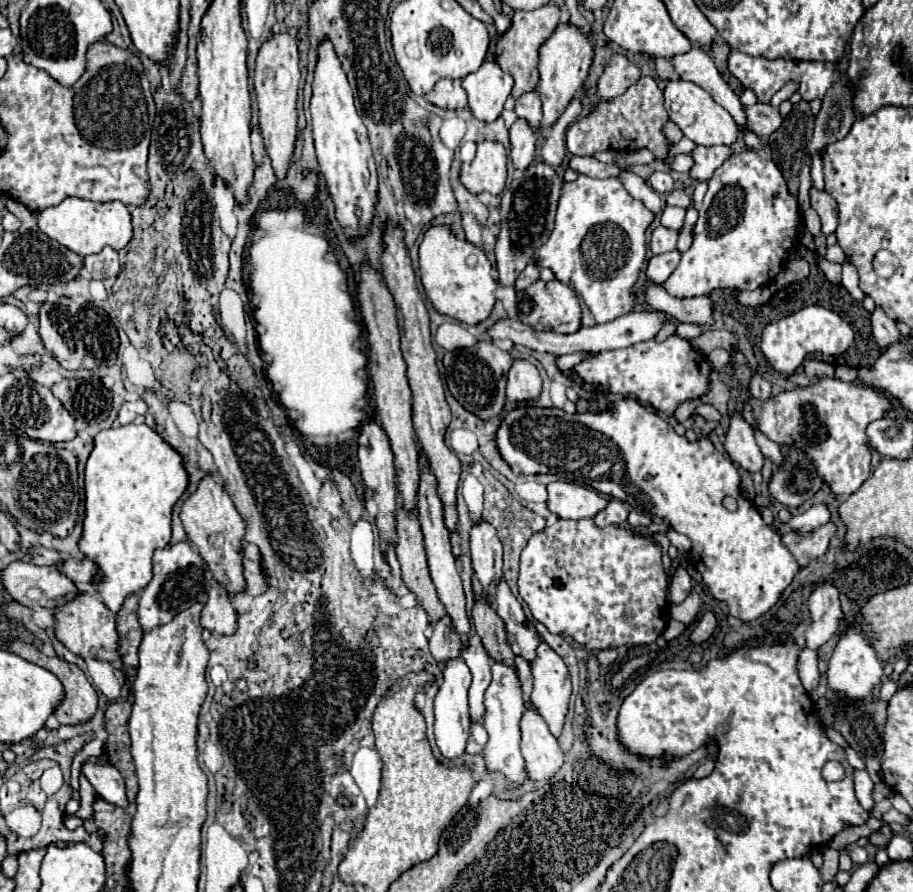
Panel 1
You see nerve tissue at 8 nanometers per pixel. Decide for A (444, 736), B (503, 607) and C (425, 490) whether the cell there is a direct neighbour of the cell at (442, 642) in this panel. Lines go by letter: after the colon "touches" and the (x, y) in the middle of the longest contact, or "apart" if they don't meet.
A: touches (451, 660)
B: apart
C: touches (454, 630)

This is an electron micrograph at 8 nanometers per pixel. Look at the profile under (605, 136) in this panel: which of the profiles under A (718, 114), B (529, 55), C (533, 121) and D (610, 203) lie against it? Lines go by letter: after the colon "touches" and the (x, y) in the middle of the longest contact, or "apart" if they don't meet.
A: touches (663, 103)
B: apart
C: apart
D: apart

